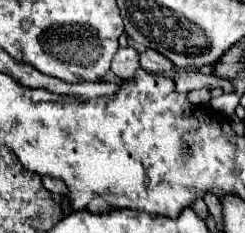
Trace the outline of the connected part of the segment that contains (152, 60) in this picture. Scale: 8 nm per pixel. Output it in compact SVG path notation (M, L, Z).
M149 48L139 52L139 64L141 68L153 74L169 74L173 70L173 64L165 56L159 56L159 52L149 50Z

